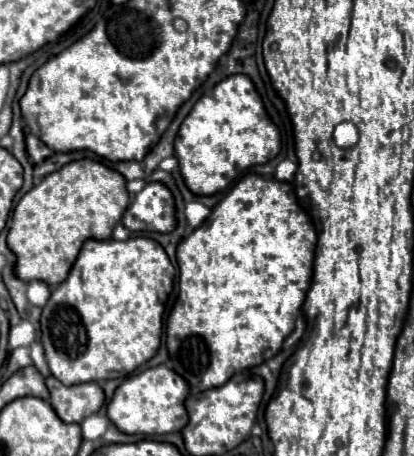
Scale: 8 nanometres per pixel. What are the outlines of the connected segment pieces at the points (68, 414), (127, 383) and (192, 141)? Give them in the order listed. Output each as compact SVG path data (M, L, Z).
M49 375L45 379L49 389L49 403L65 423L81 423L85 417L99 411L103 405L103 389L97 383L79 383L79 385L63 385L59 379Z
M165 365L149 367L137 375L127 377L117 389L107 405L109 421L127 435L163 435L185 427L185 397L189 395L189 385L175 371Z
M231 75L215 85L211 95L203 95L191 109L191 113L181 123L177 137L175 137L175 157L179 161L181 177L187 185L187 189L195 195L215 195L229 187L233 179L237 179L243 171L247 171L253 165L263 165L271 161L281 149L279 131L271 123L271 119L265 113L263 101L259 99L251 79L247 75Z

